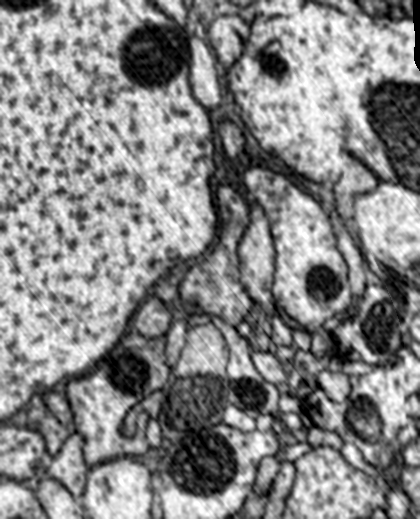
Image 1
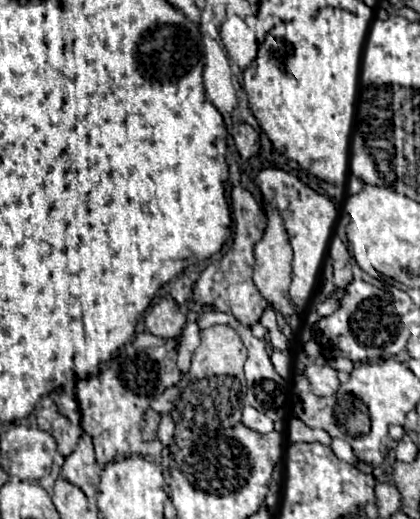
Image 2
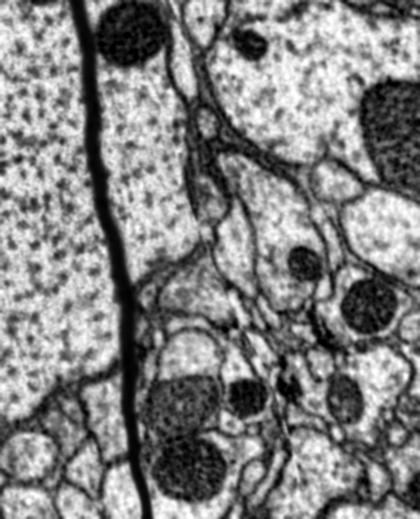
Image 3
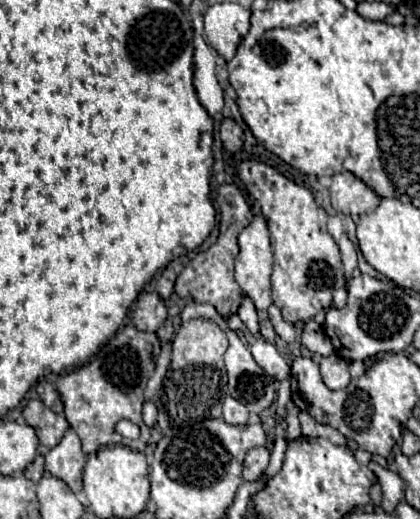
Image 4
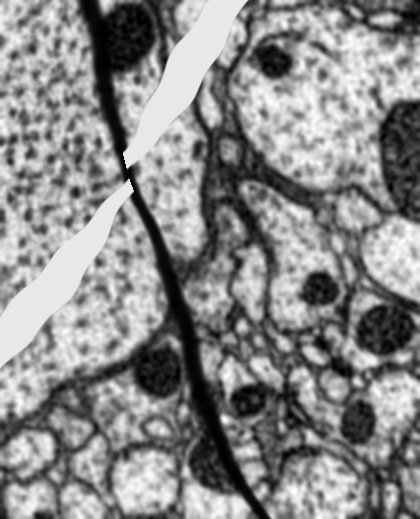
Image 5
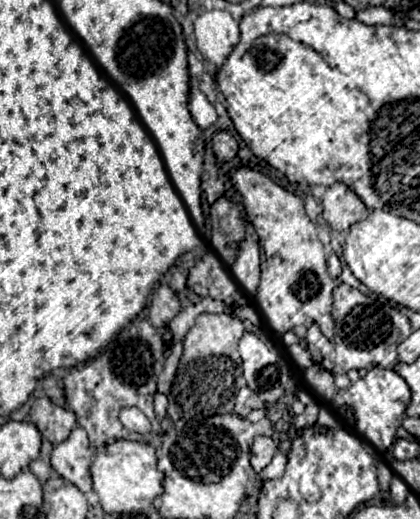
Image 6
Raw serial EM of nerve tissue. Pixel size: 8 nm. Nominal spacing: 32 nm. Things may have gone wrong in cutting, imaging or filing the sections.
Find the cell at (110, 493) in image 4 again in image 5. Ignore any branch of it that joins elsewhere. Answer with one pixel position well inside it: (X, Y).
(145, 478)

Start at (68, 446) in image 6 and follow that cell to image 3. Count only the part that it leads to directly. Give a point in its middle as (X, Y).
(84, 470)

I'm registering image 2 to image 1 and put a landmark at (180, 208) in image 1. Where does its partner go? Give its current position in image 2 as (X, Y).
(192, 206)

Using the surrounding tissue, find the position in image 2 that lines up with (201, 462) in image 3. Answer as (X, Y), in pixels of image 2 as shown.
(228, 459)

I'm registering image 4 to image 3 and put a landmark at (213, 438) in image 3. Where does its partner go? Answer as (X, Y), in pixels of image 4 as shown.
(219, 425)

